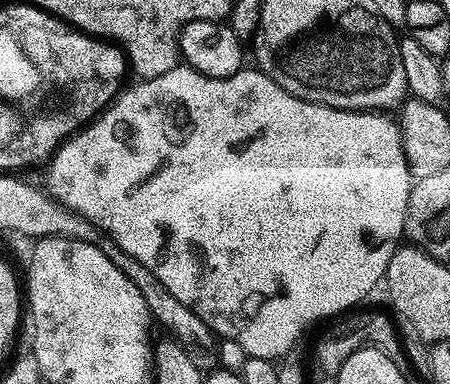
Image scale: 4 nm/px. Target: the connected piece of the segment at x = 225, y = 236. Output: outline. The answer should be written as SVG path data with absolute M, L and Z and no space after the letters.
M188 65L172 67L154 79L141 79L128 91L122 90L117 98L85 124L75 135L53 151L48 160L49 185L47 191L65 207L94 223L100 234L109 236L123 253L131 253L183 305L187 305L221 339L239 341L246 356L254 355L274 361L294 350L297 338L316 319L337 315L365 299L384 280L385 270L403 239L405 214L409 200L411 176L401 149L401 129L386 114L371 111L340 111L338 107L324 107L288 95L269 75L260 69L242 69L231 77L207 77Z

